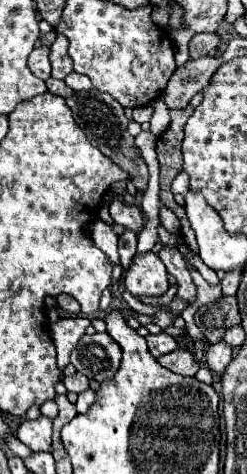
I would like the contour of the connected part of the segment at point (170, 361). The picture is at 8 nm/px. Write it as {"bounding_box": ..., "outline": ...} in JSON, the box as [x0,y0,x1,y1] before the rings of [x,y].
{"bounding_box":[157,349,199,377],"outline":[[[175,349],[175,351],[171,351],[171,353],[163,355],[163,357],[159,357],[157,361],[159,361],[163,367],[167,367],[169,371],[177,373],[177,375],[187,375],[187,377],[191,377],[191,375],[195,375],[195,373],[199,371],[197,359],[195,359],[193,353],[187,351],[187,349]]]}

